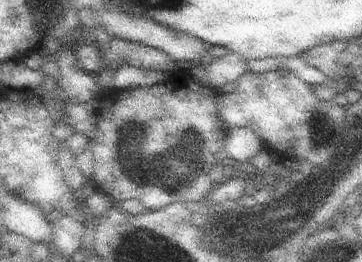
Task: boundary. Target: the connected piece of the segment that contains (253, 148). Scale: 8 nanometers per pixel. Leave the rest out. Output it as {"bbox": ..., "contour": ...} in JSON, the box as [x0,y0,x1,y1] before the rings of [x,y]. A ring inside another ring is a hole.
{"bbox":[222,127,263,166],"contour":[[[235,127],[229,128],[227,138],[225,141],[225,147],[222,151],[222,155],[230,163],[236,163],[241,166],[248,166],[253,157],[256,157],[258,153],[263,151],[263,139],[257,134],[257,131],[250,129],[249,127]]]}

